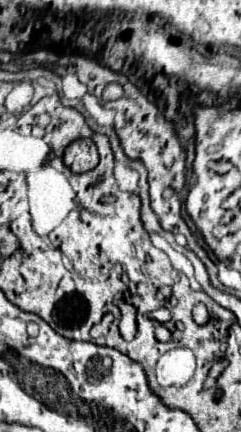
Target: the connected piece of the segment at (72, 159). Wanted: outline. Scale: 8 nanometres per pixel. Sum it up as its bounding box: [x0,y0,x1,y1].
[64,139,98,173]

